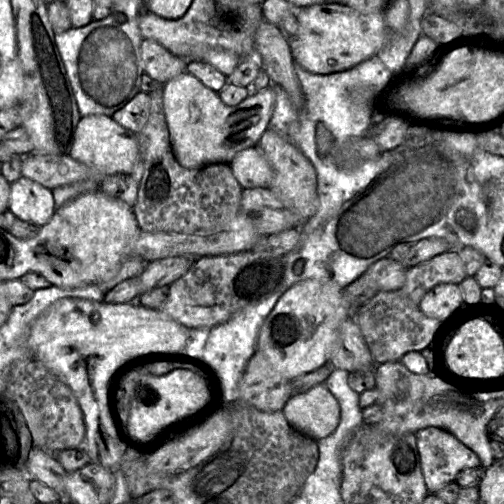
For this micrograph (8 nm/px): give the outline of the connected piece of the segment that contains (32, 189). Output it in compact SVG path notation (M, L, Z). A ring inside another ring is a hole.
M21 176L11 183L9 209L20 220L42 227L55 212L52 191Z

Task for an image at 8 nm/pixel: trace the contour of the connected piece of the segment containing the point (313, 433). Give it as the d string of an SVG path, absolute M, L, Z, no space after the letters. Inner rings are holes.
M320 383L305 393L292 395L283 407L282 412L288 423L296 431L316 441L332 434L340 422L339 402L325 383Z

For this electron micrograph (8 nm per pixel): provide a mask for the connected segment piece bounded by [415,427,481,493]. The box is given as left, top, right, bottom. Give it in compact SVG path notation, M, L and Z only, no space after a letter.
M427 427L415 435L429 493L436 493L454 482L462 470L481 466L479 457L446 430Z

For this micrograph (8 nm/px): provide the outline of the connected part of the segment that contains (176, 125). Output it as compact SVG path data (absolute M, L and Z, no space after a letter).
M187 71L163 85L163 106L171 146L177 162L188 169L210 164L229 164L234 156L257 146L268 129L276 102L273 84L260 92L252 92L235 106L222 102L218 92L207 88Z

